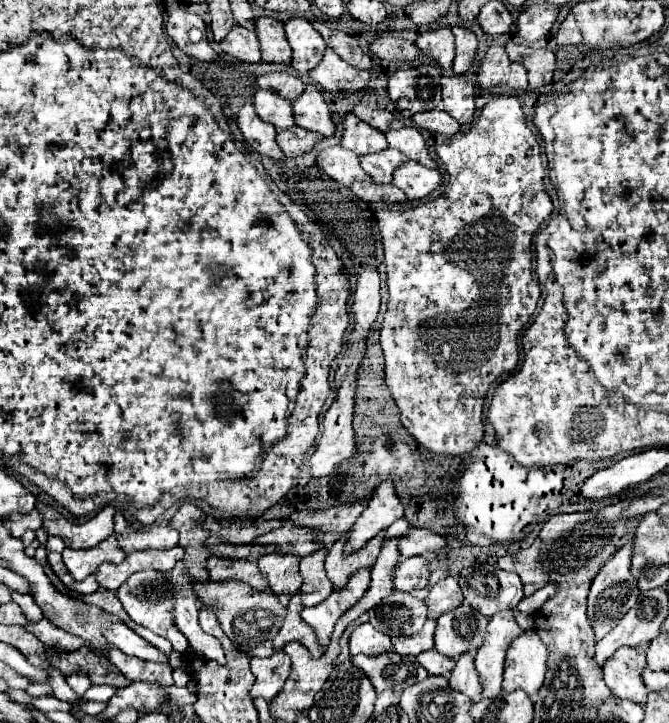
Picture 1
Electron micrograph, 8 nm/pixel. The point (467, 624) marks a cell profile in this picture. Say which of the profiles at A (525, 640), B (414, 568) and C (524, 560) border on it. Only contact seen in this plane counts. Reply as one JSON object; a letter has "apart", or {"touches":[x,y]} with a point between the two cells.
{"A":"apart","B":"apart","C":"apart"}

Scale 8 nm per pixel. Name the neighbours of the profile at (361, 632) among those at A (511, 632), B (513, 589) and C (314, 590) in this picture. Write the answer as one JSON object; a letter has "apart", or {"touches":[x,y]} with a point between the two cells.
{"A":"apart","B":"apart","C":"apart"}

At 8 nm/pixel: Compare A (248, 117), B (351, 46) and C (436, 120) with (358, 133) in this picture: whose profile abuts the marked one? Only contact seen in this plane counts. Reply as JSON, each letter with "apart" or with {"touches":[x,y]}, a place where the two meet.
{"A":"apart","B":"apart","C":"apart"}

